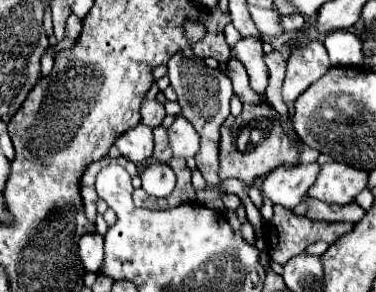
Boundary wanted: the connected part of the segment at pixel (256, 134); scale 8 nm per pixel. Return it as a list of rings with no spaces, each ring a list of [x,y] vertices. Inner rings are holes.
[[[244,105],[240,115],[228,115],[220,127],[220,179],[252,183],[256,177],[282,163],[298,163],[298,151],[280,125],[280,117],[268,105]]]

